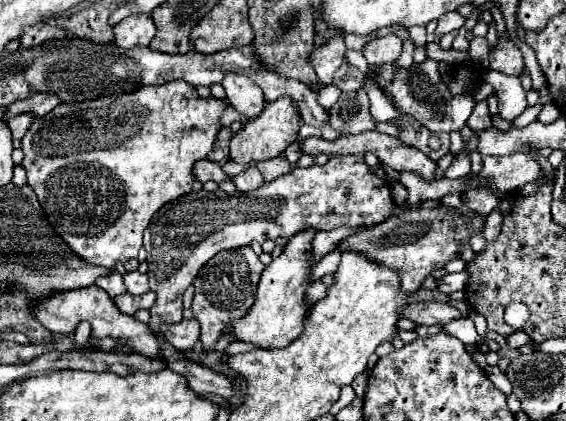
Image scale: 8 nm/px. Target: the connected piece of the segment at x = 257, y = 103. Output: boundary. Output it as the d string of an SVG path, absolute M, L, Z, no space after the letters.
M227 74L223 78L223 88L227 94L229 104L249 120L261 114L265 100L263 100L263 90L249 78L237 76L237 74Z

